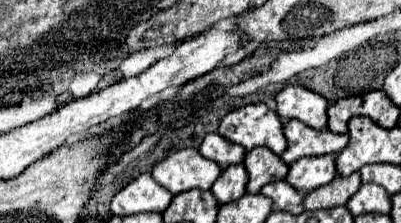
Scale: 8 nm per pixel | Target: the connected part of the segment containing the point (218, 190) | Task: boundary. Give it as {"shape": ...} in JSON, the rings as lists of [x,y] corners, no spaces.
{"shape":[[[239,163],[239,165],[229,165],[221,173],[221,177],[213,183],[211,193],[217,197],[219,205],[223,205],[243,197],[247,193],[245,187],[247,187],[247,173],[245,173],[245,167]]]}

